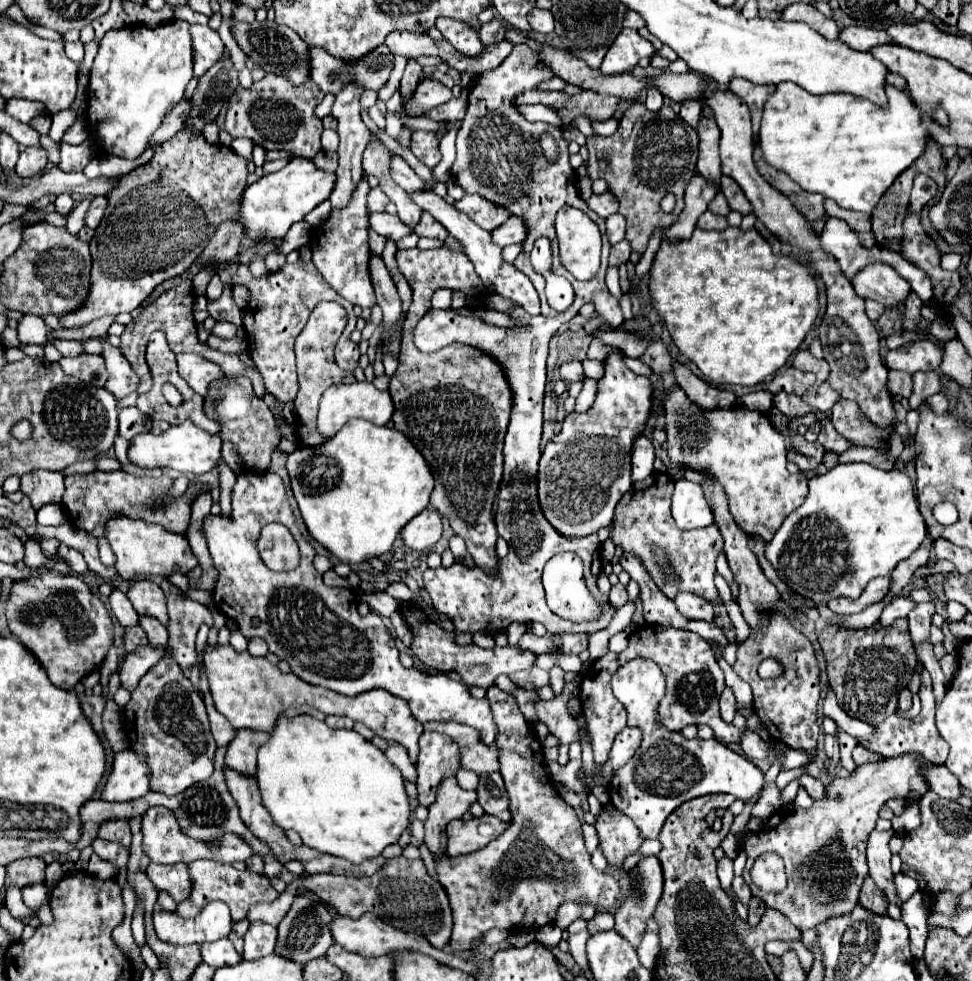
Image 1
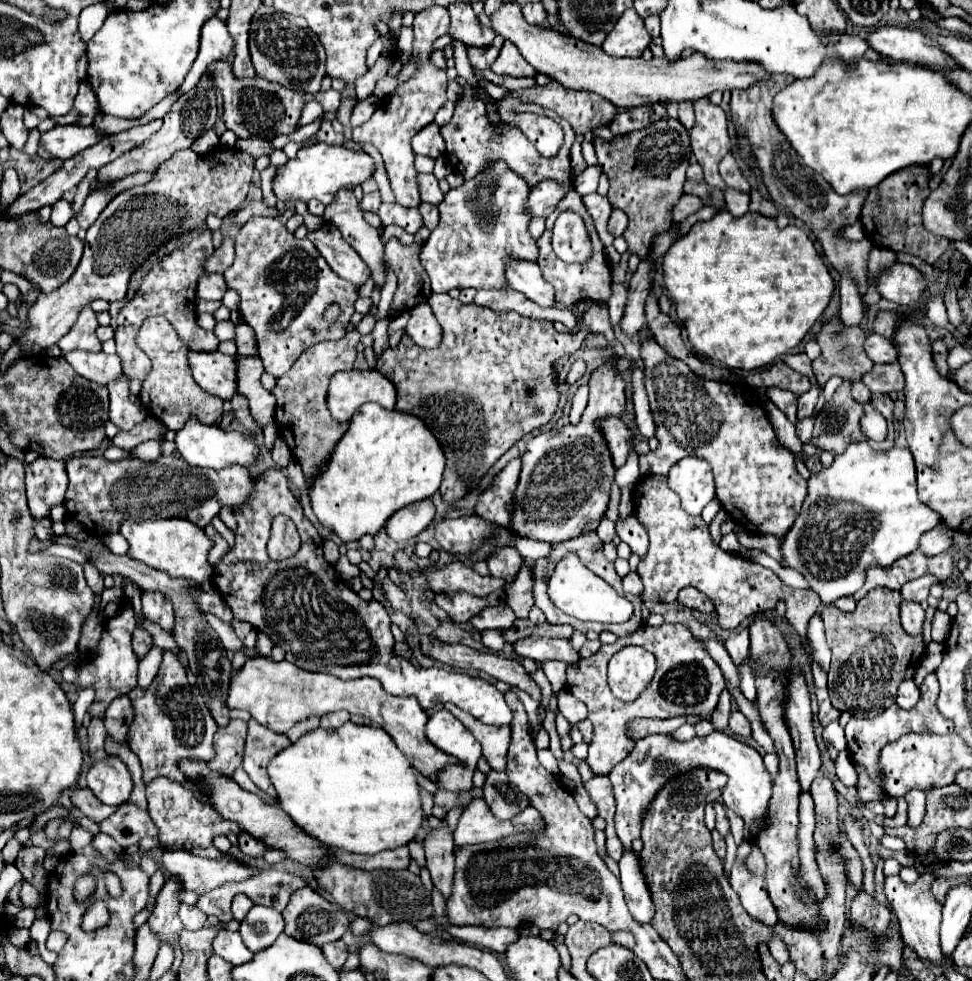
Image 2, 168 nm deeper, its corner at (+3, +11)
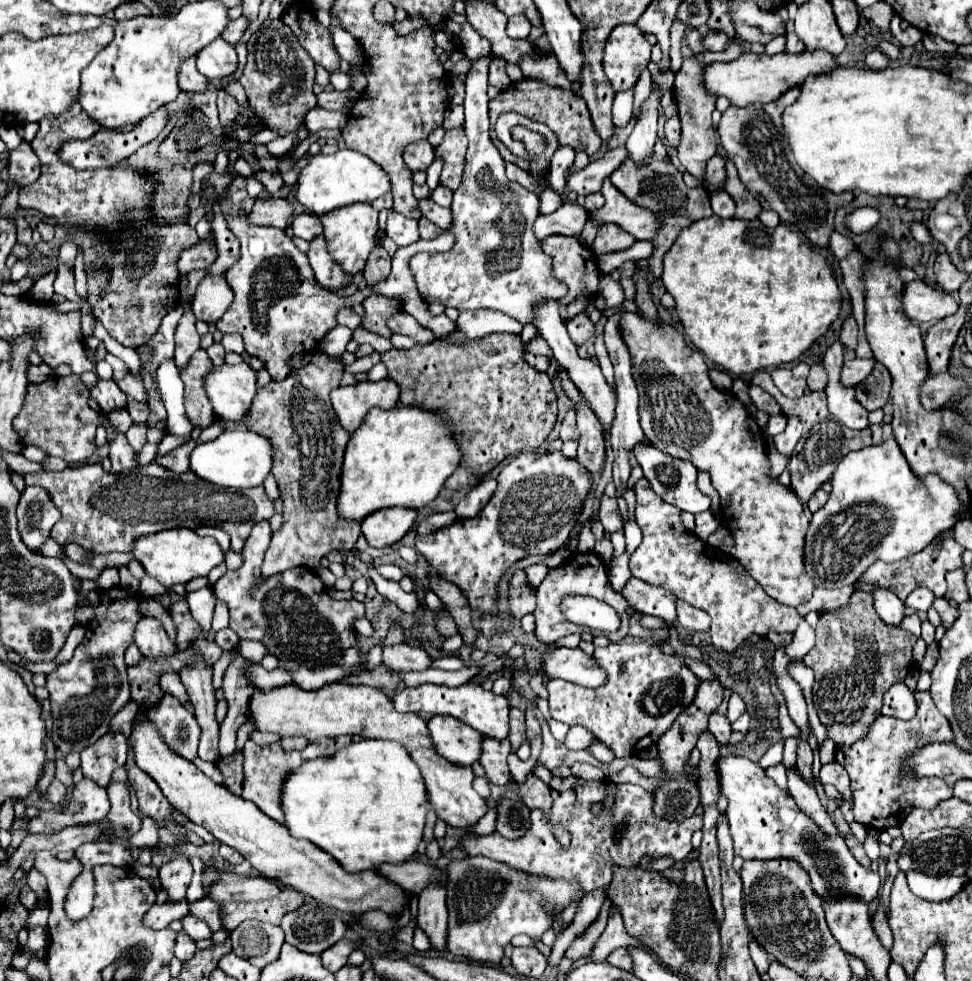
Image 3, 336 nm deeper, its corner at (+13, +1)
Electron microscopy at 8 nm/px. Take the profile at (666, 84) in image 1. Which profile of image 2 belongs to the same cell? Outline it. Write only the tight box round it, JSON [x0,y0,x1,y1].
[490,3,770,107]

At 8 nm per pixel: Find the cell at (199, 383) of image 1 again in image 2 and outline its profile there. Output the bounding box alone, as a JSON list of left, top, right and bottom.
[190,351,236,401]

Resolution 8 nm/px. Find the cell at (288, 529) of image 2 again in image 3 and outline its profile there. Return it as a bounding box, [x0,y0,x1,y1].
[248,351,360,575]

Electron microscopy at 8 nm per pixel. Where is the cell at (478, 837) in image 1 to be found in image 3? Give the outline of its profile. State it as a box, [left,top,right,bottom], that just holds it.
[458,781,702,893]

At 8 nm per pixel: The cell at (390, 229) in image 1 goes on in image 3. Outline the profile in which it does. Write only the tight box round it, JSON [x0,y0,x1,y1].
[386,211,418,247]

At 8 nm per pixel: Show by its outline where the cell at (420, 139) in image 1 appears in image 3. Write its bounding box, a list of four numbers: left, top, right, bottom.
[404,139,434,171]

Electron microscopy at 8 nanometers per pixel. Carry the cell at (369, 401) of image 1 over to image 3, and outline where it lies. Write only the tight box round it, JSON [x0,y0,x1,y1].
[330,379,398,433]

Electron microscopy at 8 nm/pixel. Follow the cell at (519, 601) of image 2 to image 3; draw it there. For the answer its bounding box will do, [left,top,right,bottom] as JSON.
[526,563,548,589]

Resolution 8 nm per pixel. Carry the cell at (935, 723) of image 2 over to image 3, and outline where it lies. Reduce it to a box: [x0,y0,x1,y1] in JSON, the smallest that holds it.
[836,691,952,831]

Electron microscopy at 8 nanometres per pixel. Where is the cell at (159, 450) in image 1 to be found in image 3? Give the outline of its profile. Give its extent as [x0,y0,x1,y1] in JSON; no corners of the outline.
[188,431,272,487]

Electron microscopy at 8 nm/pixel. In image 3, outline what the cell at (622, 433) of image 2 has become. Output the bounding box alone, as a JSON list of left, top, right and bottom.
[558,371,606,473]

